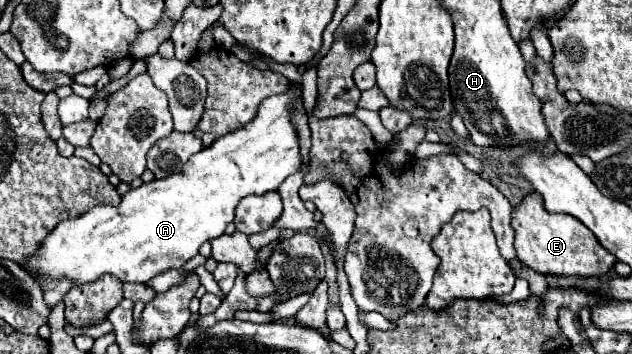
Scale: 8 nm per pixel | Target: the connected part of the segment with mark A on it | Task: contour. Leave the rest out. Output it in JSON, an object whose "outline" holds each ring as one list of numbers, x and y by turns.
{"outline":[[290,86,286,92,268,96,260,104,254,120,246,126,224,134,222,138,214,140,208,148,196,152,182,168,182,172,172,174,162,180,152,180,142,184,136,190,130,190,120,206,94,206,82,218,72,218,60,222,54,232,44,240,38,248,36,256,28,260,28,268,36,270,38,274,50,276,54,280,66,276,76,286,94,282,102,274,114,274,122,282,148,282,156,274,182,268,190,258,198,254,198,248,224,234,226,226,234,220,234,210,240,200,248,194,264,194,278,190,278,186,302,166,300,154,300,138,292,124,292,108,302,98,300,86]]}

